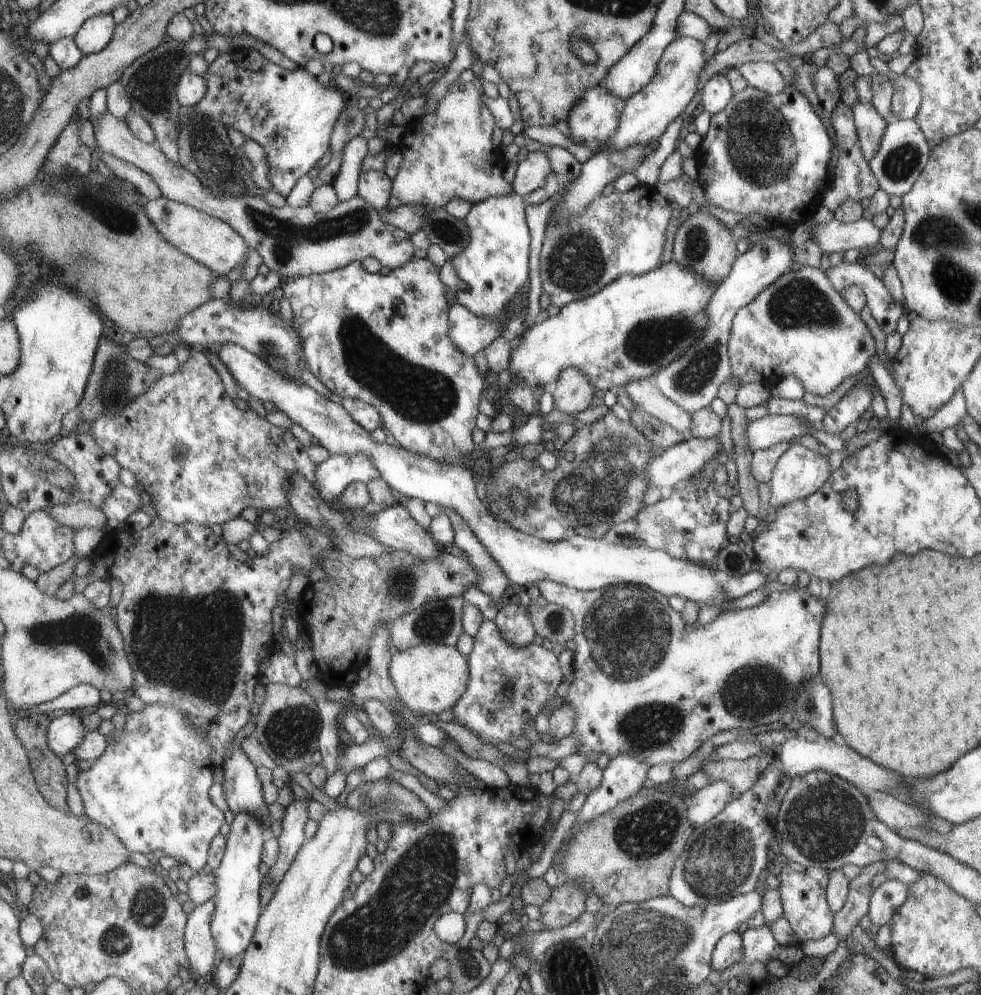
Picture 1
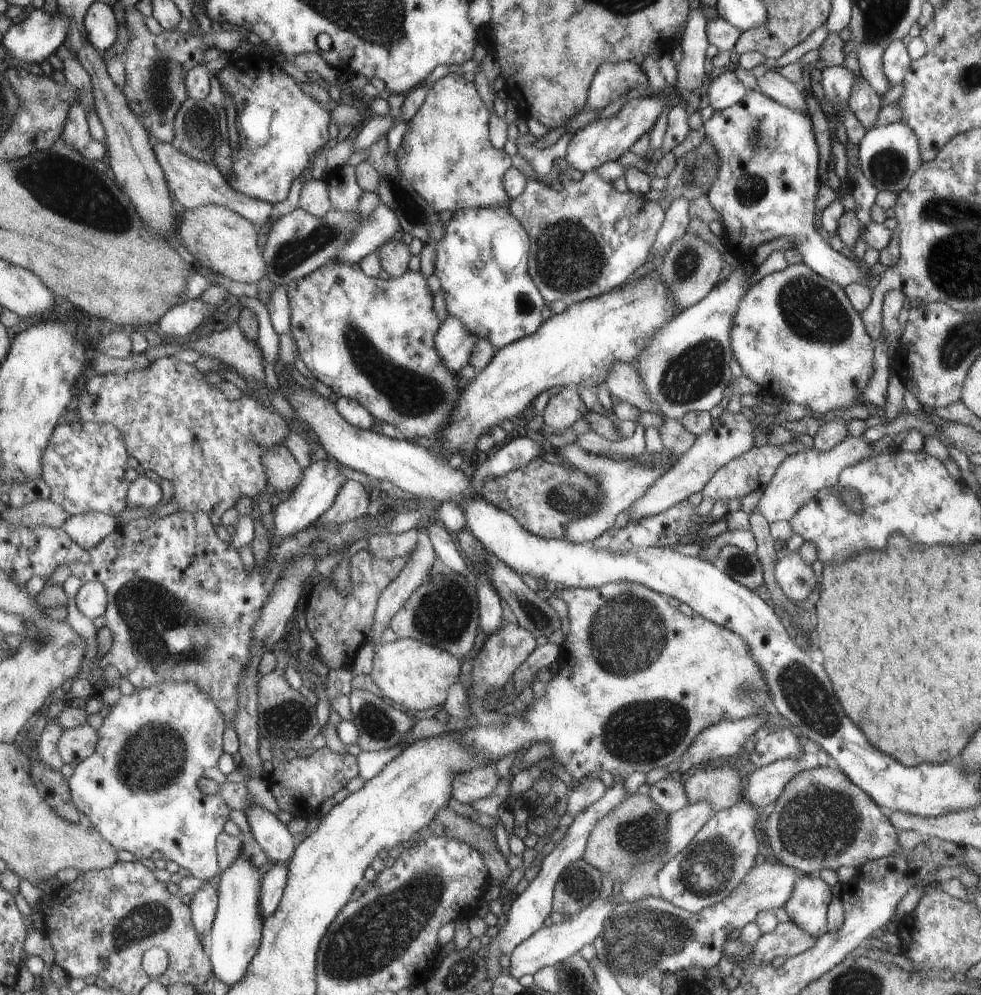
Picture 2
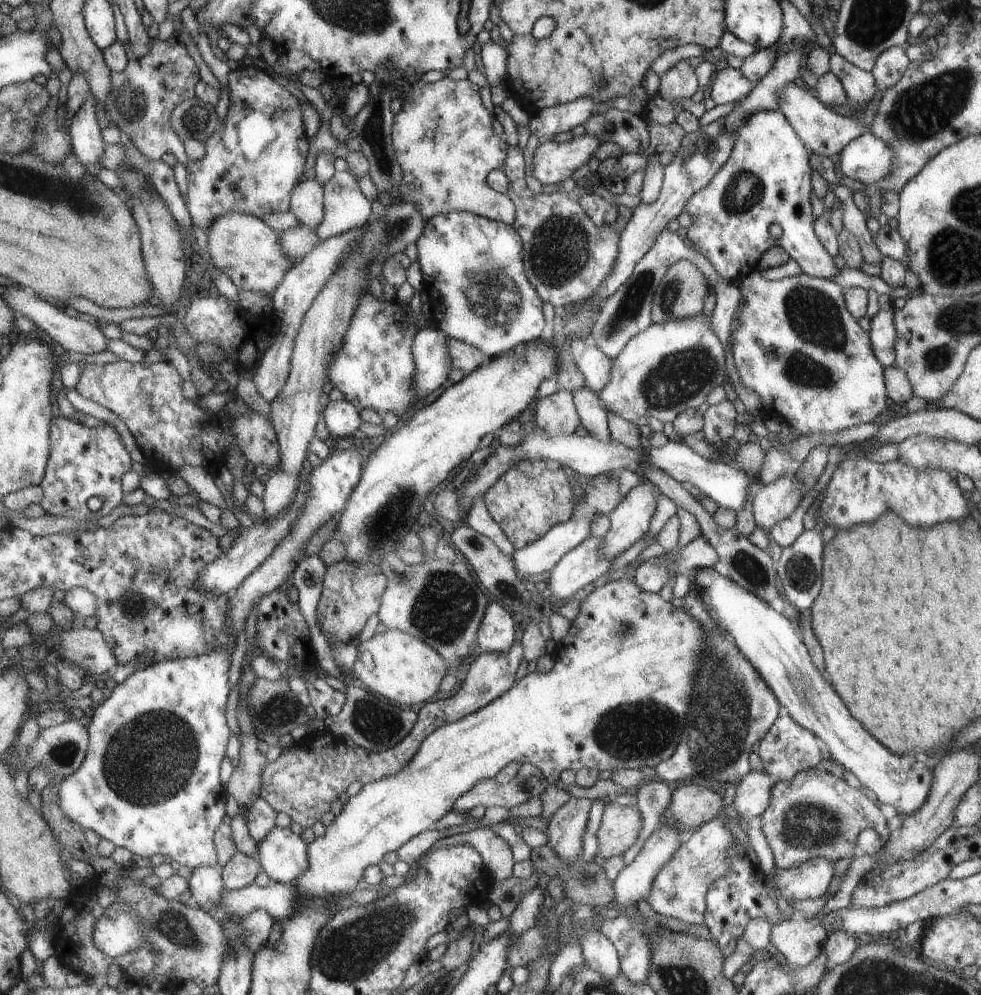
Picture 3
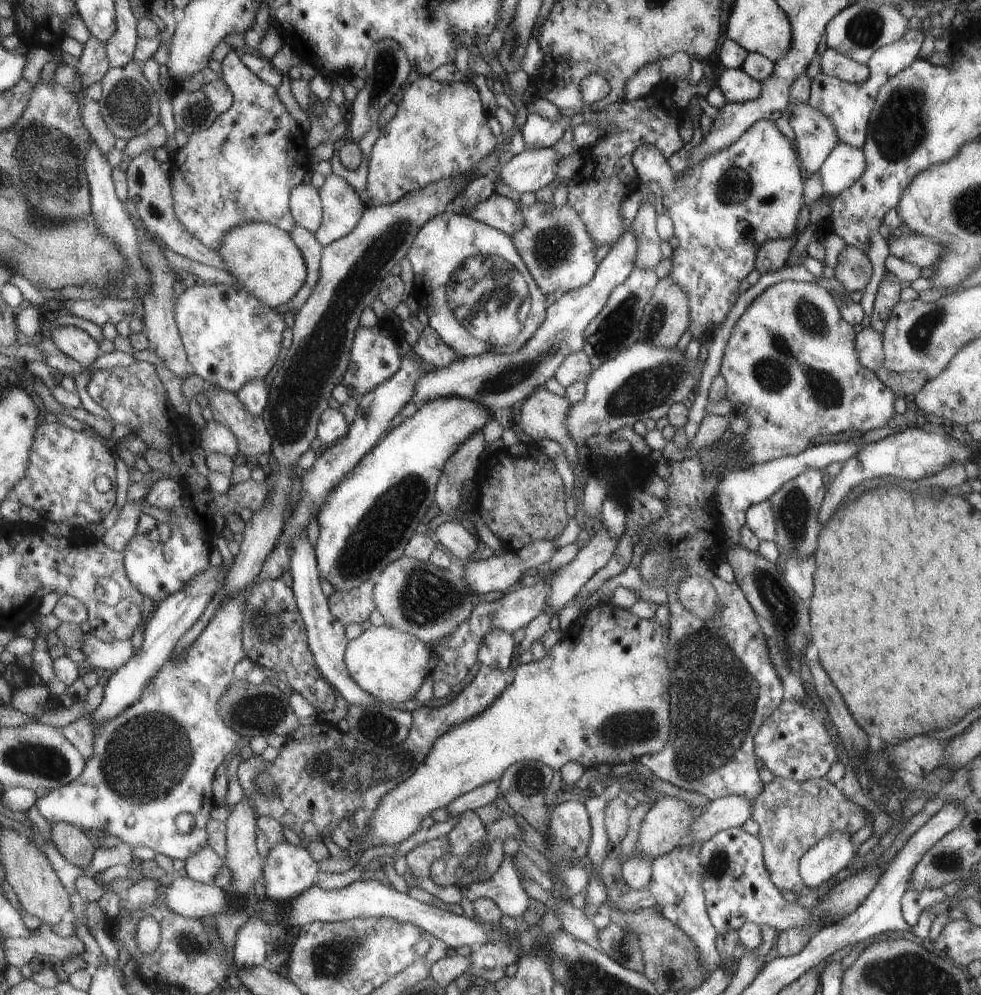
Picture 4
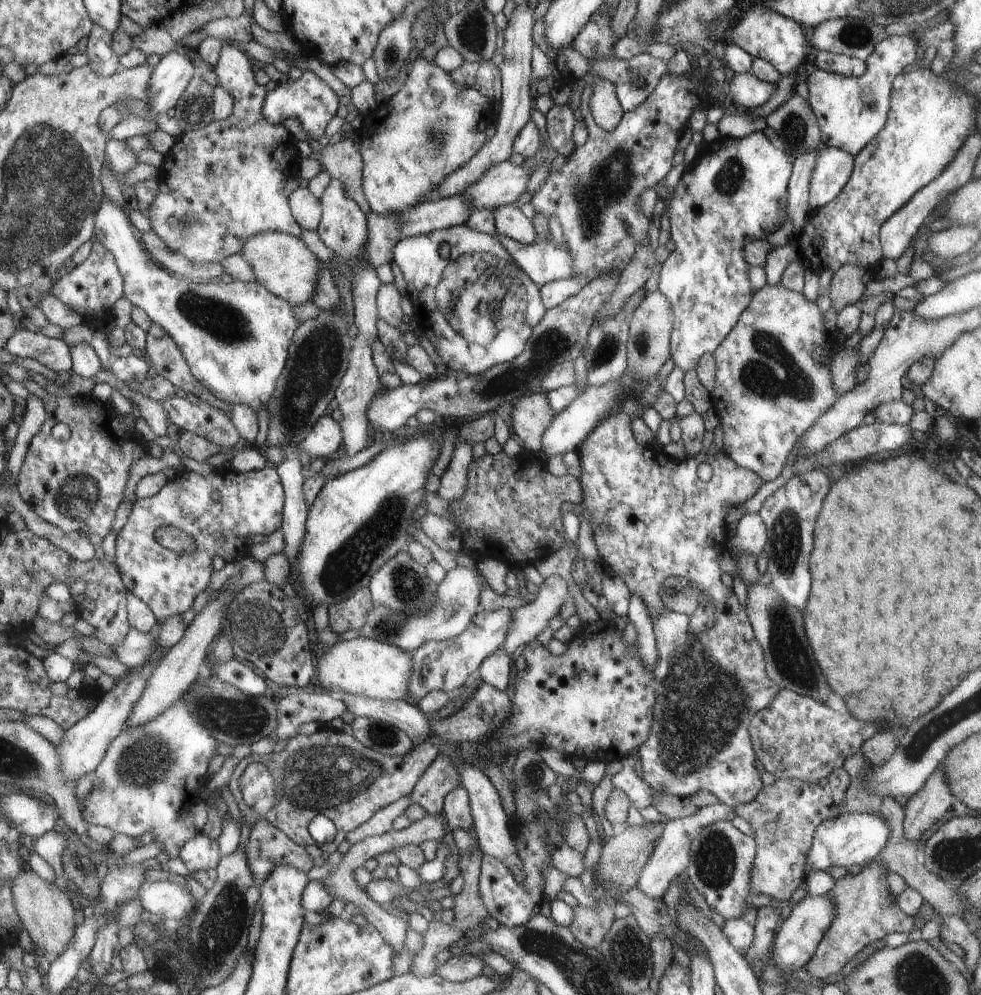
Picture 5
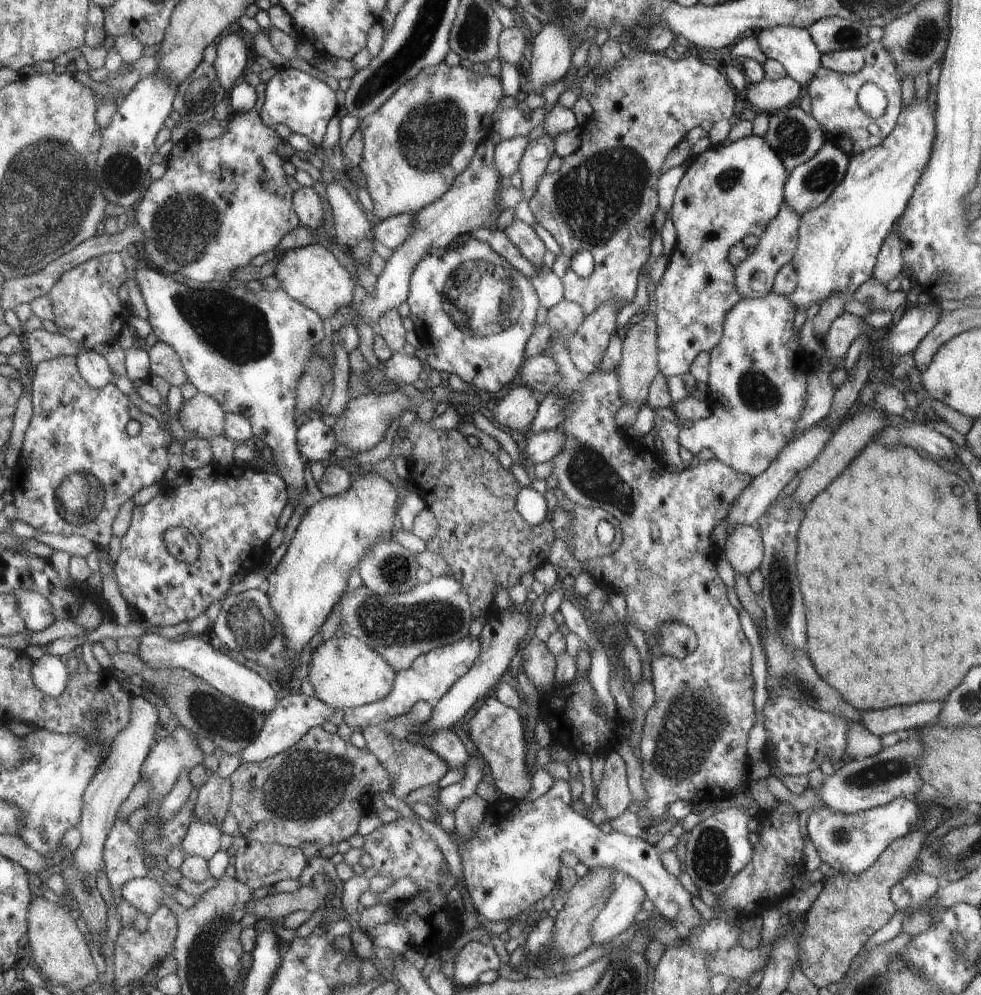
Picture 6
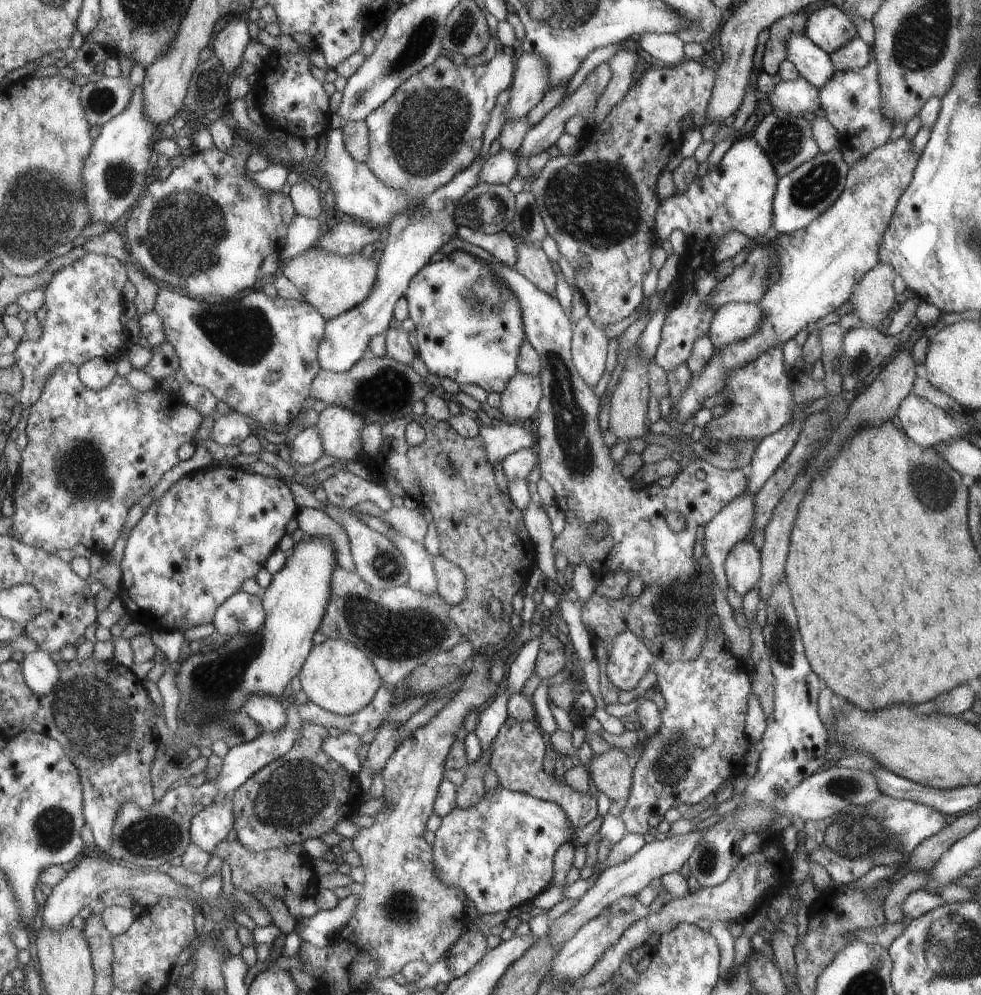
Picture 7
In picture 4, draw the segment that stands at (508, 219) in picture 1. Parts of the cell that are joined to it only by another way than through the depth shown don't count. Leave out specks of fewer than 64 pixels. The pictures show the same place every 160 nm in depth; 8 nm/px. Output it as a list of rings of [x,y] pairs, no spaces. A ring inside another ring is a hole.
[[[447,209],[431,218],[420,227],[405,258],[413,272],[410,303],[416,309],[427,312],[428,327],[457,354],[459,360],[481,356],[485,352],[511,354],[524,346],[544,322],[548,308],[545,295],[517,256],[511,237],[468,215],[459,216]]]

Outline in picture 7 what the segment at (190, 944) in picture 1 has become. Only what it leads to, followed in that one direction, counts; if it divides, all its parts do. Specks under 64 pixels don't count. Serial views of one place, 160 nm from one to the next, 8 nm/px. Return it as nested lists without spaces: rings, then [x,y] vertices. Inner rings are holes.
[[[233,796],[226,803],[215,803],[198,812],[190,828],[192,842],[213,854],[216,846],[234,828]]]

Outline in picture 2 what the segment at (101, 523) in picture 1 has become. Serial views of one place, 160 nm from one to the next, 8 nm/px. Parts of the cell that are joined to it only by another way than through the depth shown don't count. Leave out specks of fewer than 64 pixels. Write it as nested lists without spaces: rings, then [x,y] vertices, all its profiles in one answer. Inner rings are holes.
[[[50,499],[34,501],[23,508],[9,505],[6,511],[1,512],[1,518],[7,520],[9,524],[19,524],[25,528],[41,525],[62,528],[71,516],[73,515],[67,514],[67,510],[63,510],[59,504],[53,504]]]

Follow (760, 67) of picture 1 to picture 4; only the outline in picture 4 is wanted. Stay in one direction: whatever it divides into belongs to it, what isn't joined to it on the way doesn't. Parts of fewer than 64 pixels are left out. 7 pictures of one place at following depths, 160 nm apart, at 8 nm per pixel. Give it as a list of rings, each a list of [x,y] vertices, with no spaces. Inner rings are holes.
[[[797,104],[793,108],[789,108],[789,125],[795,133],[795,152],[799,156],[799,162],[801,162],[801,169],[805,174],[809,176],[817,173],[817,170],[821,167],[821,164],[825,161],[825,158],[829,155],[829,152],[839,143],[837,136],[835,136],[835,130],[833,130],[833,124],[830,124],[829,118],[821,116],[819,110],[811,108],[809,104]]]

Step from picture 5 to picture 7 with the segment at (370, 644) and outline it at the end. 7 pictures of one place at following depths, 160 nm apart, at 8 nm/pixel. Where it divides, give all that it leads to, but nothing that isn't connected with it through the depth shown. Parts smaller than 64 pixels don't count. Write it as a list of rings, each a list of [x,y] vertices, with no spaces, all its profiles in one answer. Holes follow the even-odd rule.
[[[329,638],[313,647],[299,679],[309,700],[338,715],[356,713],[372,700],[375,690],[383,684],[373,662],[353,643]]]

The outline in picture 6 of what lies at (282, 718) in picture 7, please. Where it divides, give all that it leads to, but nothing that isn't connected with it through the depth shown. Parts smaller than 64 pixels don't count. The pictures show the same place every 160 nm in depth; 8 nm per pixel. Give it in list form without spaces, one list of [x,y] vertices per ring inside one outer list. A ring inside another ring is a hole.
[[[144,633],[141,639],[141,646],[138,655],[153,669],[187,669],[193,674],[204,678],[215,688],[225,692],[227,696],[246,704],[259,712],[267,715],[278,705],[281,696],[275,692],[273,684],[267,682],[261,674],[257,674],[243,665],[242,658],[229,655],[218,650],[217,642],[209,643],[201,638],[191,636],[185,637],[182,641],[164,638],[155,633]]]

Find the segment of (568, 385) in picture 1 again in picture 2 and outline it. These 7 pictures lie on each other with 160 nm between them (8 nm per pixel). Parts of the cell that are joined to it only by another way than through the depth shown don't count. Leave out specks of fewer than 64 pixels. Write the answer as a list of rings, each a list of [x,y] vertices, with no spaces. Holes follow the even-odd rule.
[[[563,386],[556,394],[550,395],[541,416],[549,432],[560,433],[581,419],[585,412],[585,404],[579,400],[577,390]]]

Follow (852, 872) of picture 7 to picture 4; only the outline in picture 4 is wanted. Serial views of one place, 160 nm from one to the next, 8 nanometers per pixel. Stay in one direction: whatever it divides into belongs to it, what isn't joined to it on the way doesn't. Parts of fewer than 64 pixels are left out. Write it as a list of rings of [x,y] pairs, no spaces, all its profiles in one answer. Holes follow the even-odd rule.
[[[831,830],[803,855],[799,861],[799,874],[806,888],[819,887],[848,866],[857,851],[851,836],[841,830]]]

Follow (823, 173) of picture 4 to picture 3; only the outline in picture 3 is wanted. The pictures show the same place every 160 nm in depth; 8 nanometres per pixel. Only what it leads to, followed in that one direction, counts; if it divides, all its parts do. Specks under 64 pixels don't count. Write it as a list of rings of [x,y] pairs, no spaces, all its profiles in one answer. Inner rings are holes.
[[[866,133],[849,142],[836,159],[843,177],[871,184],[891,172],[893,152],[881,138]]]

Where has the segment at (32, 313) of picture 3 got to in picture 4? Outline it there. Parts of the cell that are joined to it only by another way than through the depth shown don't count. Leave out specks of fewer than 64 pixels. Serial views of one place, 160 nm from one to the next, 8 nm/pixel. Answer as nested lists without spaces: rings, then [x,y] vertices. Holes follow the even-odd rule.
[[[60,326],[52,332],[59,350],[77,362],[81,362],[83,366],[94,364],[100,356],[100,344],[97,344],[97,340],[85,330],[75,326]]]

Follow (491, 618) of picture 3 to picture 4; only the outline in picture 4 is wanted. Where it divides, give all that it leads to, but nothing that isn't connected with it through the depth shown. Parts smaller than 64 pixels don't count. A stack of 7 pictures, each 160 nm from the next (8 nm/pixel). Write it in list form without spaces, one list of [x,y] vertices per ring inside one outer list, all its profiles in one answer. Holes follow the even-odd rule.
[[[493,630],[483,636],[477,652],[477,661],[487,668],[497,668],[497,670],[507,670],[513,658],[512,634]]]

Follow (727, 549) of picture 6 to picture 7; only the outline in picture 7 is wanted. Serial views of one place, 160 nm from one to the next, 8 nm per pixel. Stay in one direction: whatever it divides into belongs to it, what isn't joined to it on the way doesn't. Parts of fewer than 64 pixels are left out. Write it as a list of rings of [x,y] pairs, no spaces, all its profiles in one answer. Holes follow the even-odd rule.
[[[747,539],[736,542],[724,560],[724,573],[728,587],[733,588],[741,598],[760,578],[759,549]]]

